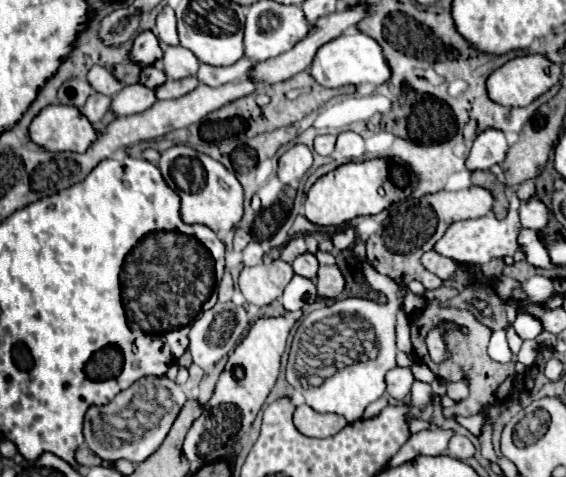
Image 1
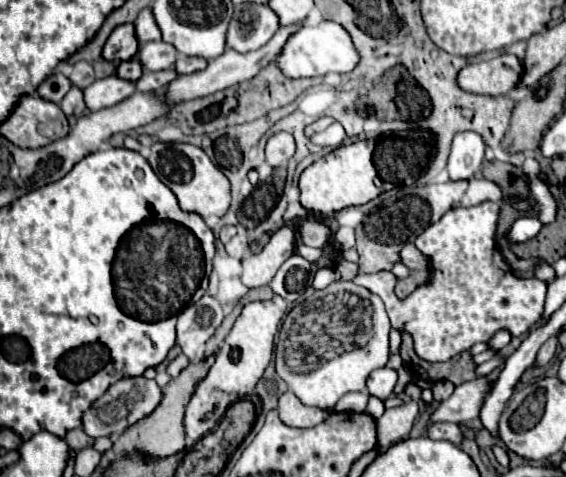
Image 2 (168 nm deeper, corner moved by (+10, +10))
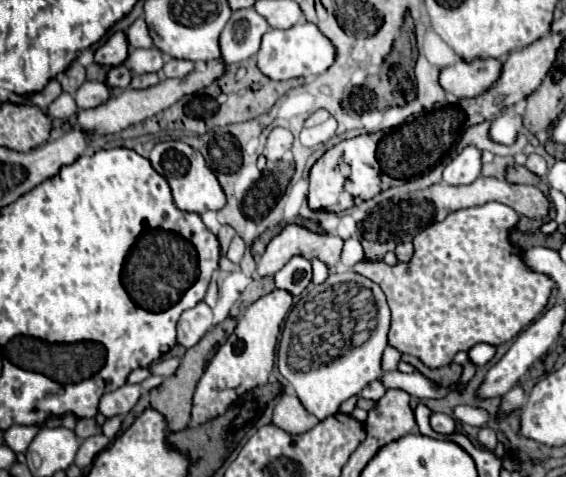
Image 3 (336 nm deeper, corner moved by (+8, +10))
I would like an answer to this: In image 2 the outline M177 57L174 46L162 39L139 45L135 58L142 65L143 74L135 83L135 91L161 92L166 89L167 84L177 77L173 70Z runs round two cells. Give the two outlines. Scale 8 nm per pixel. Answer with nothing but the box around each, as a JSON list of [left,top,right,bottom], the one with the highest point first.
[[135,39,178,71],[135,70,177,92]]

